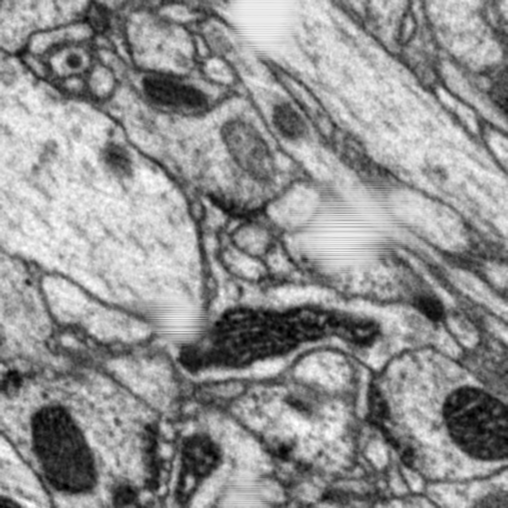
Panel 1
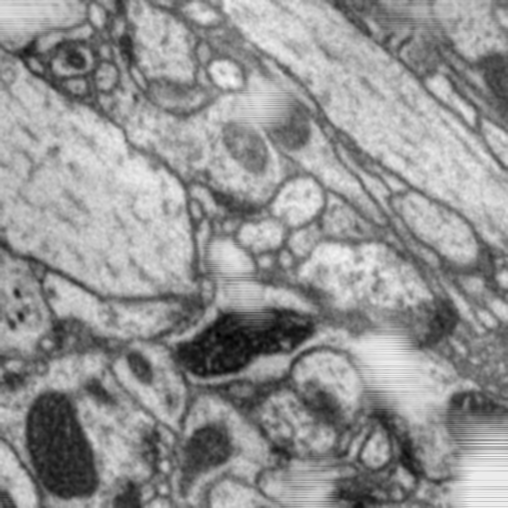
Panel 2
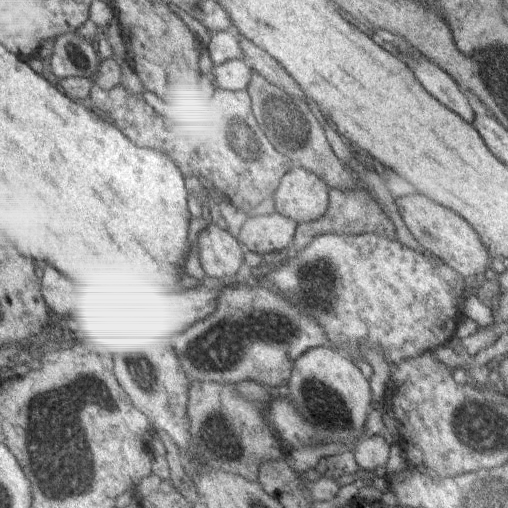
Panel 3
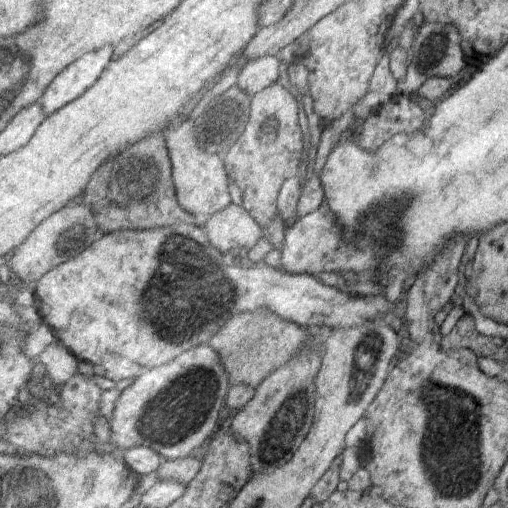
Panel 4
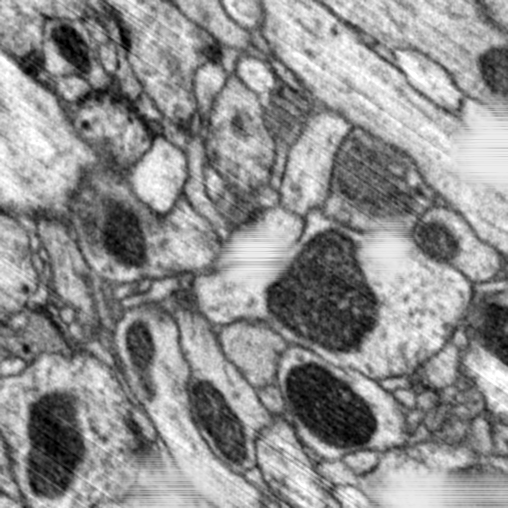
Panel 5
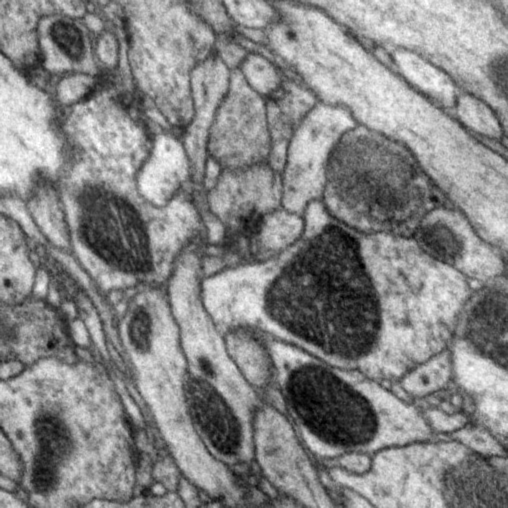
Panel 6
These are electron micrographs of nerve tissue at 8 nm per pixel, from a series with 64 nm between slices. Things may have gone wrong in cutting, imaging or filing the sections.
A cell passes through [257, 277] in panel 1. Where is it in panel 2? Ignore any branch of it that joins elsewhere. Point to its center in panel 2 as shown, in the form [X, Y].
[226, 253]

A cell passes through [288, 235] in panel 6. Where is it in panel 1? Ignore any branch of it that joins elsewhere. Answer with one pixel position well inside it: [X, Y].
[252, 239]

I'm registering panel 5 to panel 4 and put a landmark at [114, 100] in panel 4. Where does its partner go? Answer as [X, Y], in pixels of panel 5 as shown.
[393, 100]

